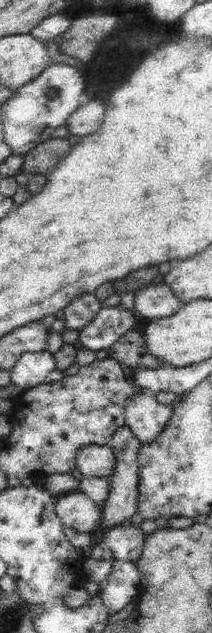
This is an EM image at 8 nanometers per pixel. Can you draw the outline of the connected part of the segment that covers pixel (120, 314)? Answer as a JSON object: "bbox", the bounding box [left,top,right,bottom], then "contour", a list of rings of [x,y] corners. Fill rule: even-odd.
{"bbox":[79,303,138,350],"contour":[[[121,303],[117,306],[101,307],[95,318],[79,330],[79,342],[89,350],[108,349],[126,332],[138,328],[135,312],[128,310]]]}

